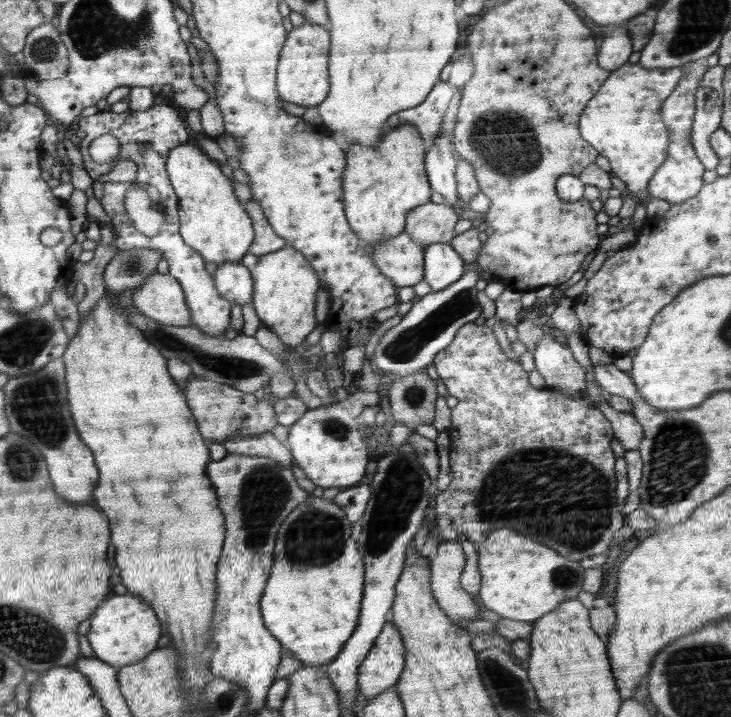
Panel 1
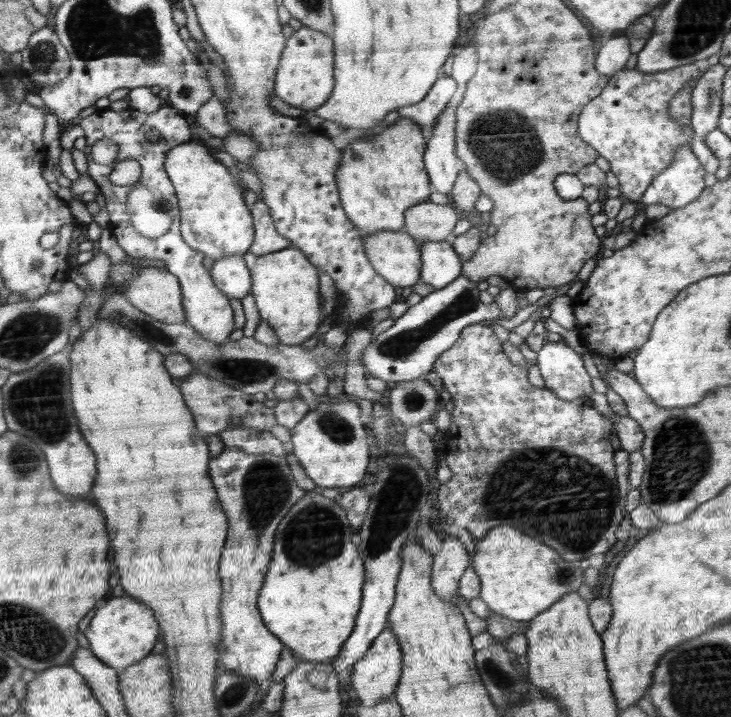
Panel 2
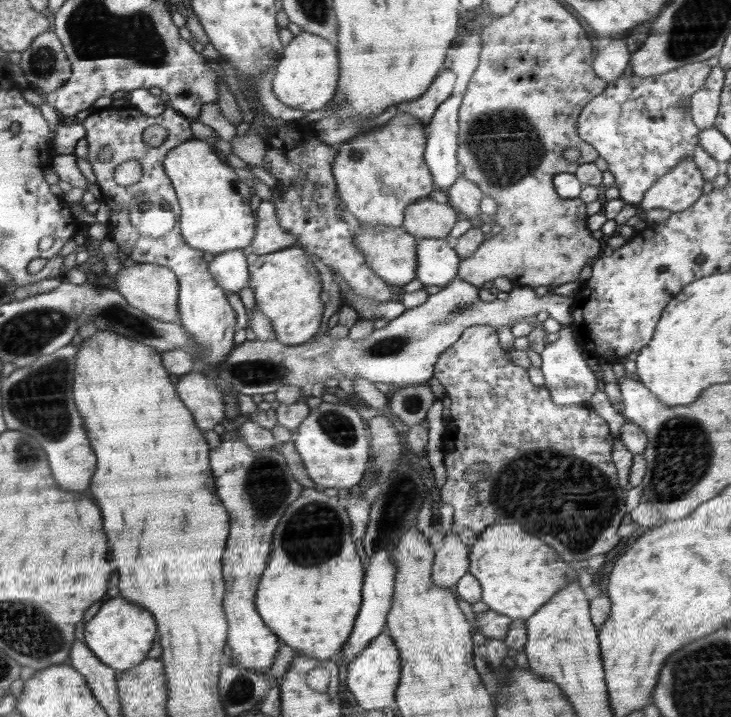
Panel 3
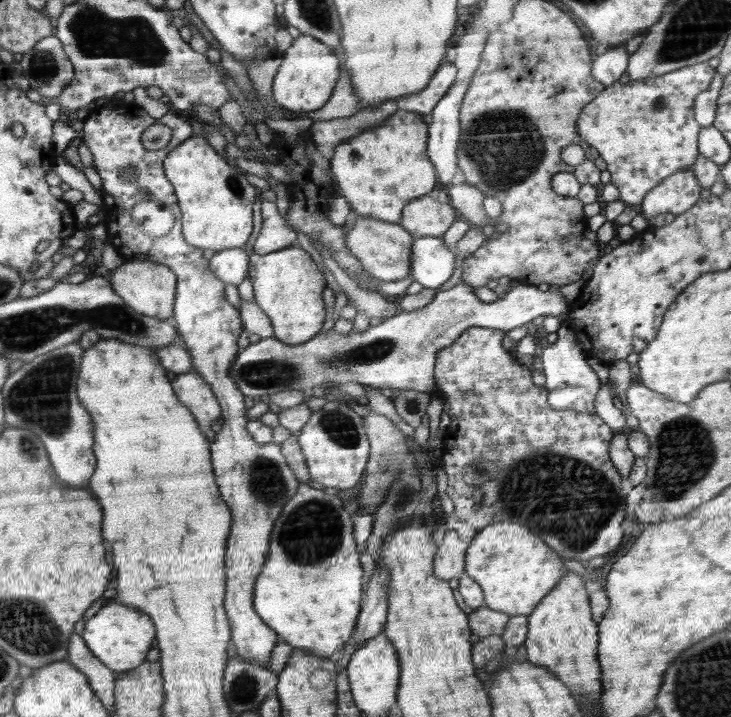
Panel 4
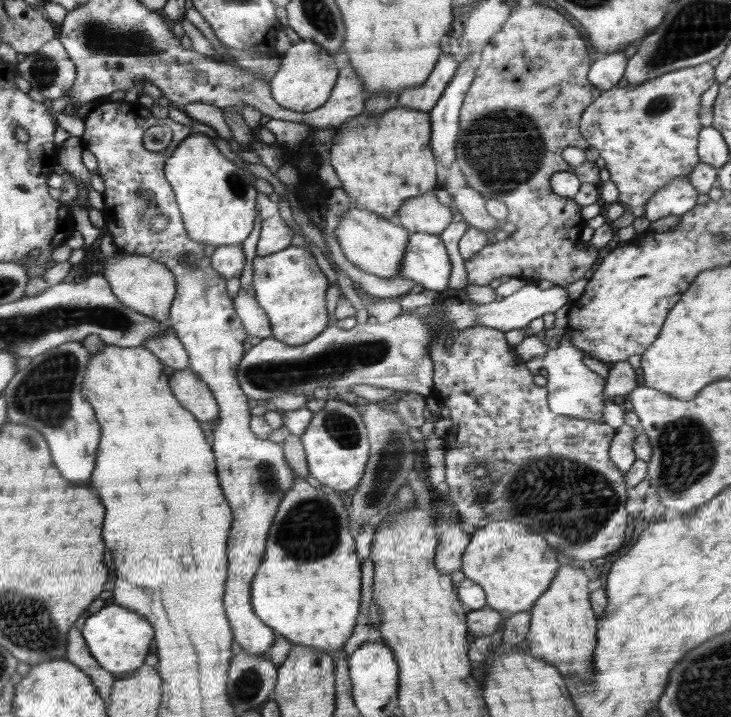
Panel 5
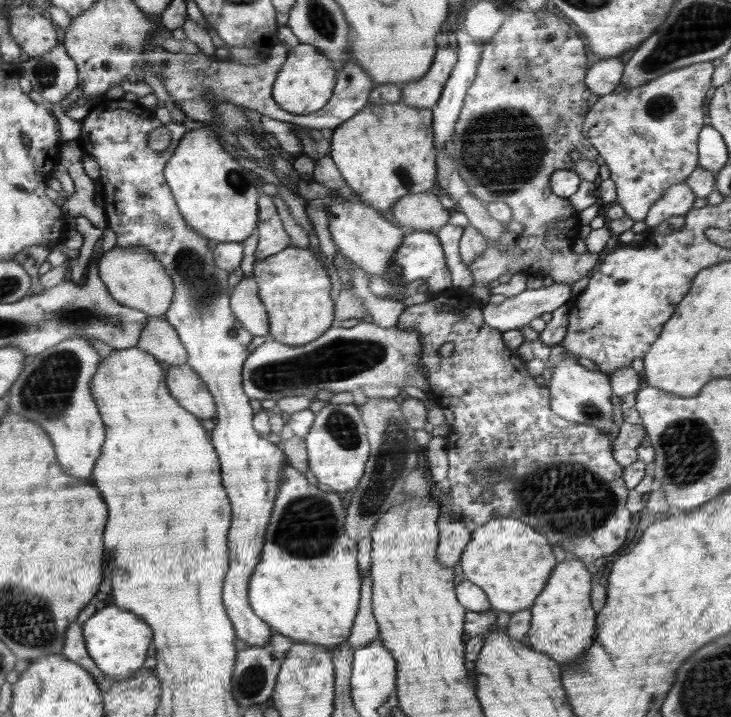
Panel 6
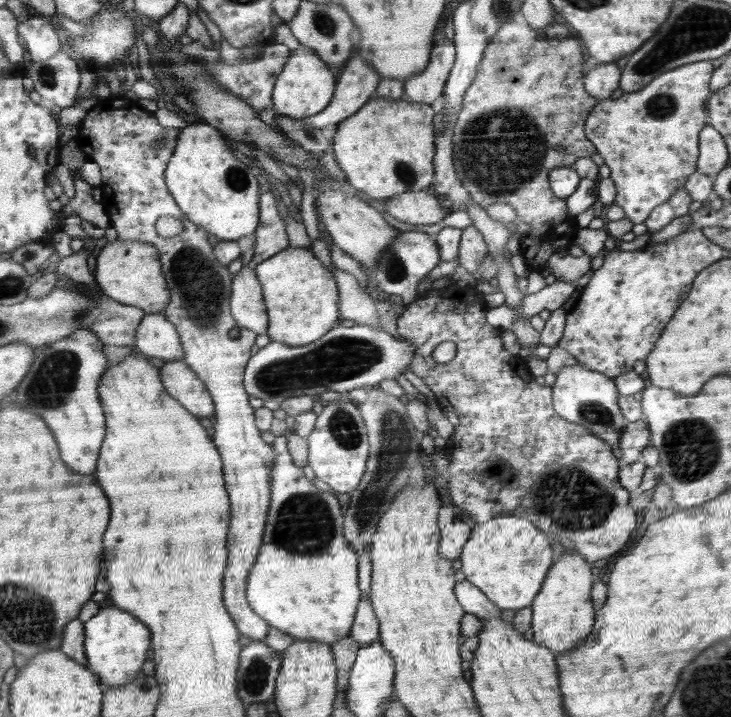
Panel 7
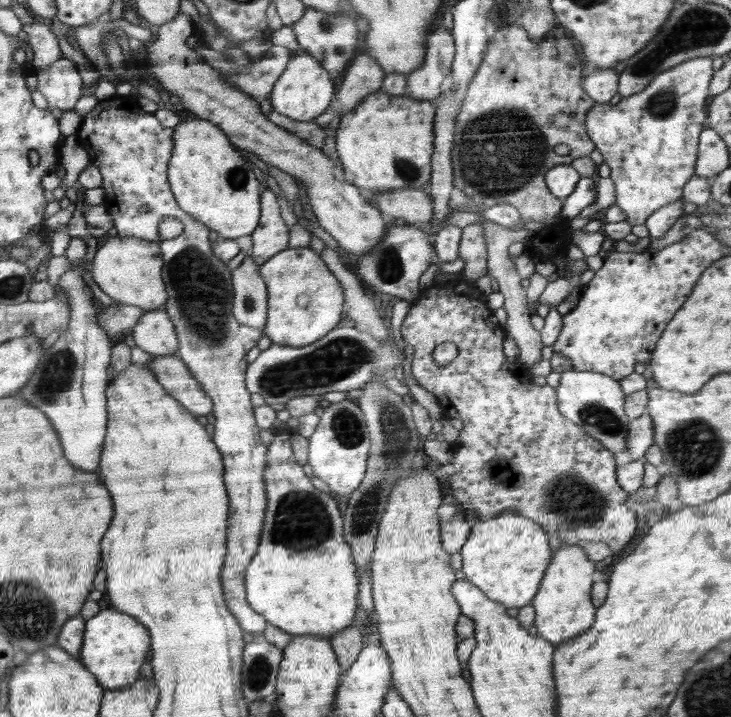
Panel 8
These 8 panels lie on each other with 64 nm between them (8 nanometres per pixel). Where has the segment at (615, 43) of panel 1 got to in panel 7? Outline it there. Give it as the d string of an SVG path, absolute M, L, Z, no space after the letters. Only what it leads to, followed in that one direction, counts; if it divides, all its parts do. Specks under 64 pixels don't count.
M616 62L598 63L594 69L588 71L583 80L587 93L599 100L610 98L610 94L618 88L618 82L621 81L620 69Z

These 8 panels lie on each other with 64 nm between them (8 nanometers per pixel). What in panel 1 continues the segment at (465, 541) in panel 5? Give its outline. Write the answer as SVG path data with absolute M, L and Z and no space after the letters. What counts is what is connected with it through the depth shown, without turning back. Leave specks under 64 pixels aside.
M440 541L436 557L432 560L432 578L431 587L433 595L441 607L445 610L452 621L459 627L467 629L464 626L470 620L482 619L475 604L477 596L470 594L463 589L462 574L467 564L467 553L463 550L460 541Z

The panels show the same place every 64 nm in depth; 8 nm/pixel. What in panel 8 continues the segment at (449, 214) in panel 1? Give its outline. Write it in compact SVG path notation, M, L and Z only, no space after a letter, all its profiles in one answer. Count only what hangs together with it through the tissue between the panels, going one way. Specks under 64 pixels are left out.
M398 189L372 193L372 202L387 219L396 218L406 224L430 222L434 217L434 199L420 189Z

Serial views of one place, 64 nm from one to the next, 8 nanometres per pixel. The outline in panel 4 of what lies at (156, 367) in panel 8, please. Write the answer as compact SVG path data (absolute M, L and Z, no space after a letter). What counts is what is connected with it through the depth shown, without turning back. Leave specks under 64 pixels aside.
M195 370L188 373L177 374L172 382L172 389L176 398L199 418L197 420L205 427L212 427L214 420L220 416L219 402L214 398L214 388L204 381L203 375Z

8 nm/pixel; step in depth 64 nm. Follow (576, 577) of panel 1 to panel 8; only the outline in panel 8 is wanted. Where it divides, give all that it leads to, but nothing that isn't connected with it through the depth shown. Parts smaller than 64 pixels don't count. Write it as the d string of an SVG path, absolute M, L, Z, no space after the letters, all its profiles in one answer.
M514 511L479 521L471 527L471 536L458 552L459 567L466 575L465 579L479 587L488 599L504 606L520 609L530 605L552 556L548 534L542 528Z

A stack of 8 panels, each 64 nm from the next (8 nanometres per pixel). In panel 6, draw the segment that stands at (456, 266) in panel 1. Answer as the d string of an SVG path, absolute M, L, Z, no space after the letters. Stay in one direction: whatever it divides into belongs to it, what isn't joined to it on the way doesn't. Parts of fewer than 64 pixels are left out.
M423 230L407 231L403 244L397 250L391 263L387 266L382 277L389 280L393 286L405 286L414 280L424 280L431 294L451 287L451 276L445 261L442 243L433 232Z

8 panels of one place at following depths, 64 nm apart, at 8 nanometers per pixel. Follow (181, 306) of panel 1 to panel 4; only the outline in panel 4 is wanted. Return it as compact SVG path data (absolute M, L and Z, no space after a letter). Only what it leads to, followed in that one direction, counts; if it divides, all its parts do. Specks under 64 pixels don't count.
M125 259L119 267L111 270L111 284L116 294L134 310L148 317L168 320L174 317L175 296L178 292L178 276L171 267L142 259Z

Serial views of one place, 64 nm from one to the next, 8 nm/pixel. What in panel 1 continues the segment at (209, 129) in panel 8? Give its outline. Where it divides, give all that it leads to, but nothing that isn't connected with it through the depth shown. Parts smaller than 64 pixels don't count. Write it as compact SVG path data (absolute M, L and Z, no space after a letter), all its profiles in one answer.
M186 143L171 150L166 169L171 185L176 186L183 241L195 247L214 266L224 261L241 261L250 252L255 230L252 230L251 215L244 210L232 182L220 172L218 164L214 164L198 144Z

